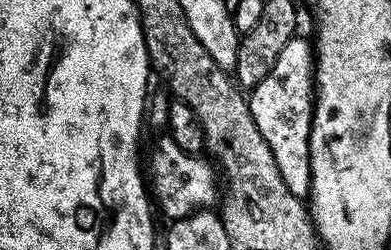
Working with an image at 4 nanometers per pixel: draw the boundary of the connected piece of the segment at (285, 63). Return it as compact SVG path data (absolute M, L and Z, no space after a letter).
M295 35L280 51L272 71L260 79L255 89L249 90L248 100L252 119L256 119L260 135L264 135L264 143L272 147L276 167L280 167L288 191L305 198L310 192L310 118L314 116L311 42L309 45L302 35Z

